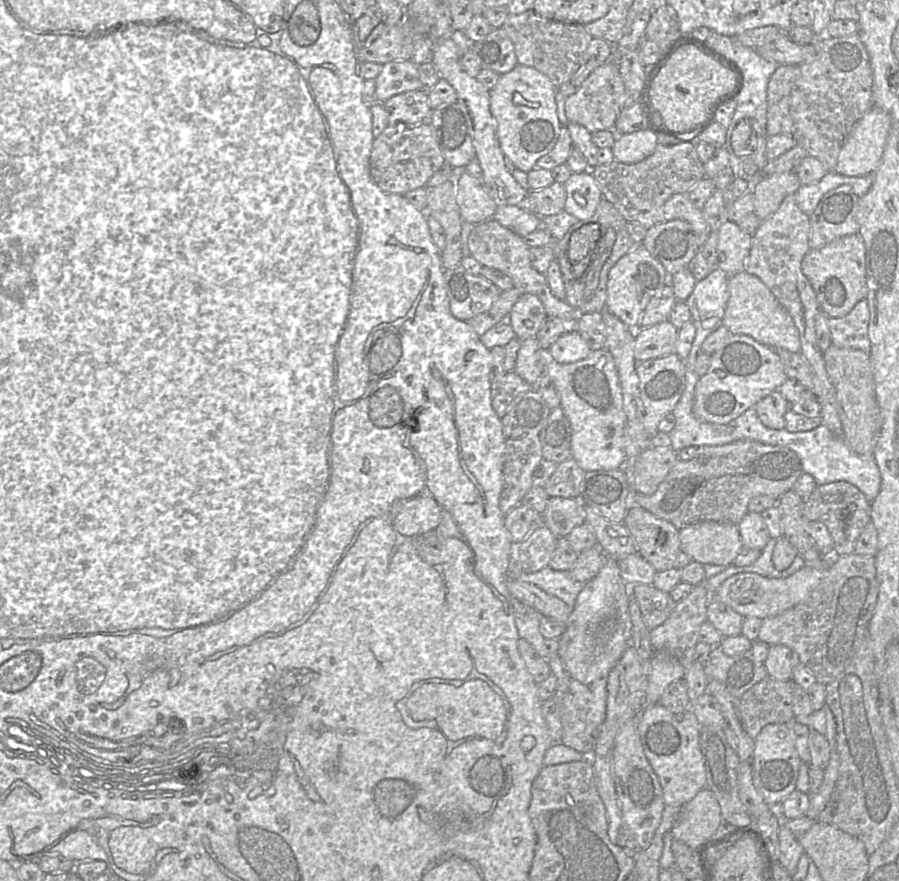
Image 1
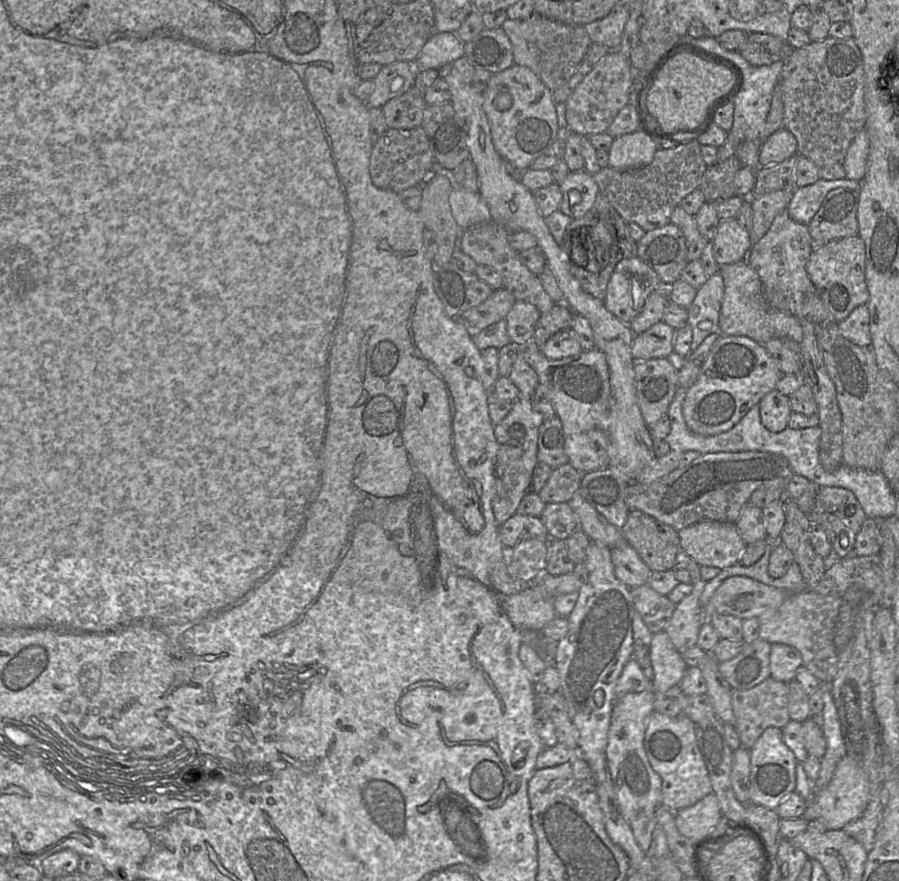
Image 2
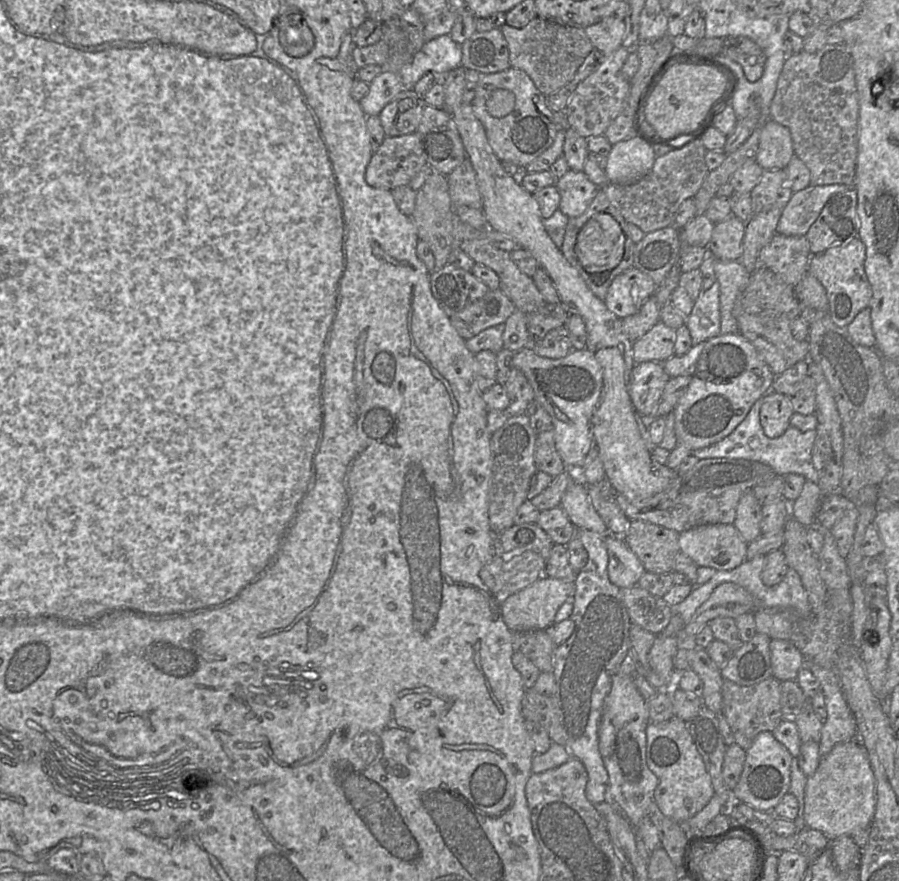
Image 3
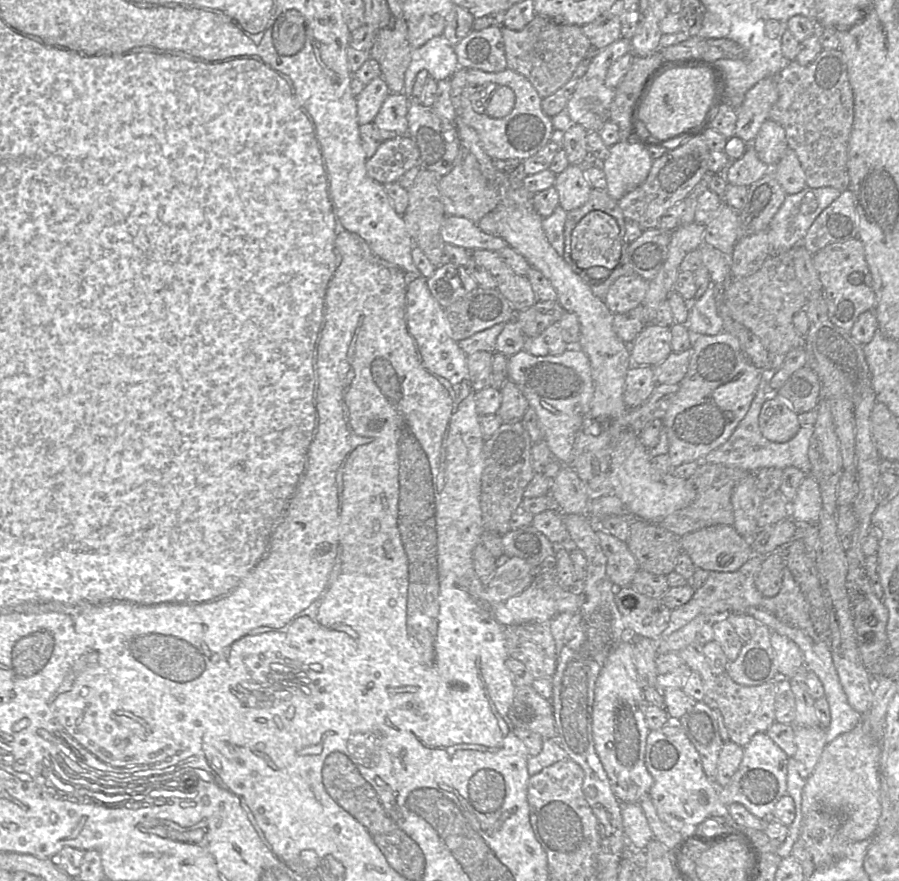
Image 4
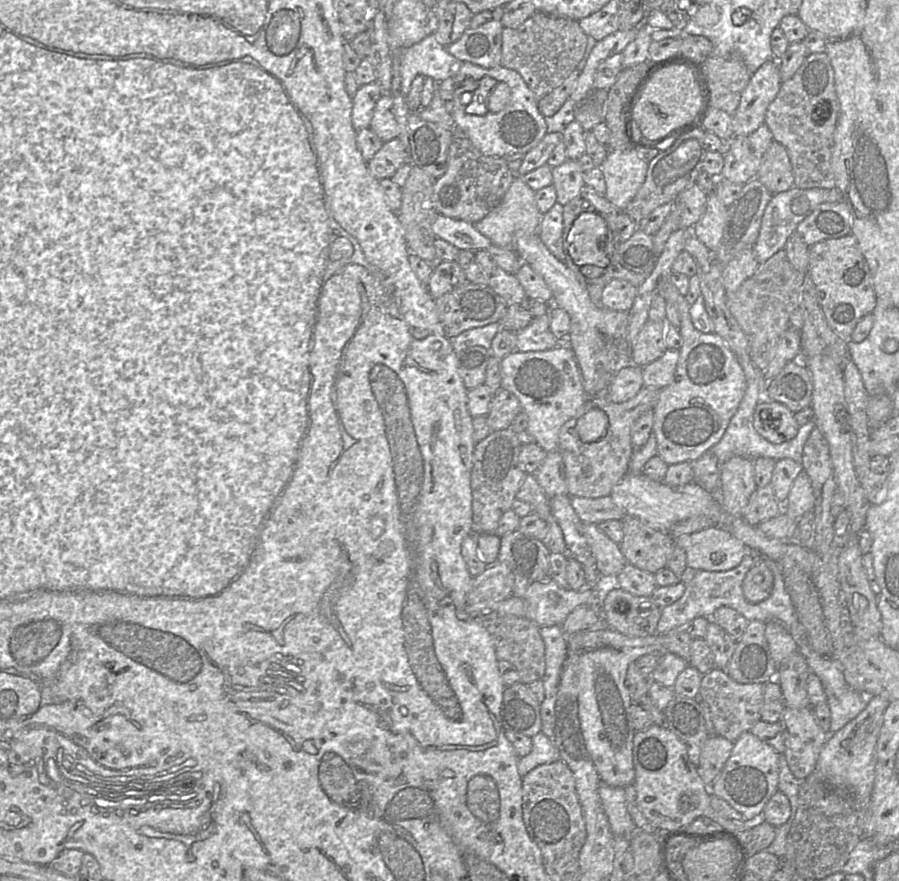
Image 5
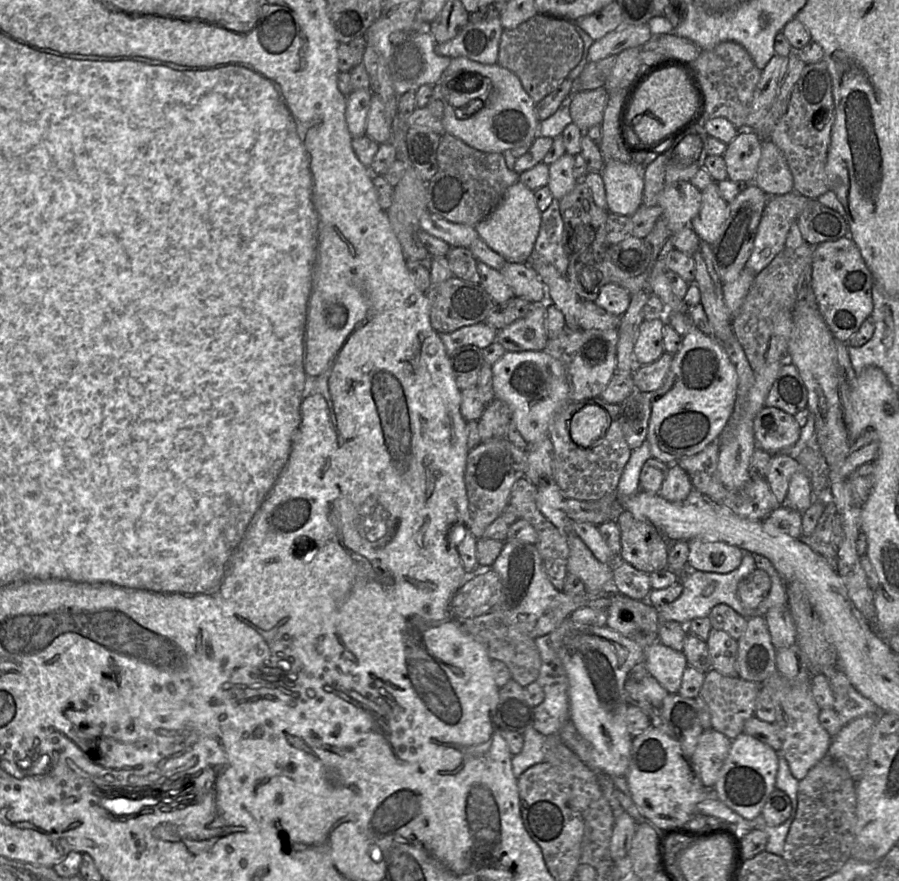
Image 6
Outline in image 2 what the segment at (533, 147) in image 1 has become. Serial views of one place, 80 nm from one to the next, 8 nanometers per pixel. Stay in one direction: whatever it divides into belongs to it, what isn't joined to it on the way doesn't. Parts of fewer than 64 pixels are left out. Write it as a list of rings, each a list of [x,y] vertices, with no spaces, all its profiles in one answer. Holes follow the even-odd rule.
[[[513,64],[491,75],[483,96],[483,110],[490,125],[494,148],[503,159],[510,161],[518,169],[530,168],[534,160],[551,147],[559,130],[552,91],[531,69]],[[500,92],[507,92],[512,96],[512,106],[506,111],[498,111],[494,106],[494,99]]]

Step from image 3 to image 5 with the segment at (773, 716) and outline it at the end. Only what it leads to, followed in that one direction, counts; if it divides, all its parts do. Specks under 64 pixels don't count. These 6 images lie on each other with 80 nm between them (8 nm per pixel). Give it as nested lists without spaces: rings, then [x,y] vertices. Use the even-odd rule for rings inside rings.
[[[715,668],[703,676],[700,698],[710,709],[715,733],[734,742],[761,720],[764,684],[740,684],[734,681],[726,670]]]

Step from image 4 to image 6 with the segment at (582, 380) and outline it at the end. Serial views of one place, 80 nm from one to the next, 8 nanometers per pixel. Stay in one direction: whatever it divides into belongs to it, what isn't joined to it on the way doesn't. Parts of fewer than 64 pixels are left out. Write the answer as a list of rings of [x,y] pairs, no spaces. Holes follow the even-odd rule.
[[[545,351],[505,352],[492,366],[495,398],[506,402],[512,412],[511,423],[527,443],[548,436],[556,413],[570,402],[570,386],[564,365]]]

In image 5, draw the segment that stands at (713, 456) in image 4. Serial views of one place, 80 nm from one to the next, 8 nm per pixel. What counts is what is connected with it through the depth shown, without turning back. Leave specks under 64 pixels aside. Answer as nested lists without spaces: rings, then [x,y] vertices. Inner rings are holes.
[[[736,354],[736,356],[746,377],[746,390],[739,407],[735,415],[732,417],[721,441],[712,447],[710,451],[716,455],[721,466],[731,458],[737,456],[752,460],[755,460],[759,457],[769,457],[775,461],[784,458],[790,458],[801,463],[804,446],[810,434],[816,427],[815,420],[809,421],[806,425],[801,426],[797,436],[788,442],[782,444],[773,444],[763,438],[754,427],[754,414],[756,408],[764,399],[764,387],[766,386],[766,382],[763,381],[763,372],[760,372],[756,368],[748,354]]]

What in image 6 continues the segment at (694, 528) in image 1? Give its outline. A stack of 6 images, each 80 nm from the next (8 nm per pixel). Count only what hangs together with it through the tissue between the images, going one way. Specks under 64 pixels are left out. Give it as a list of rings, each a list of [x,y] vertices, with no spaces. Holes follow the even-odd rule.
[[[694,538],[688,545],[688,568],[703,572],[730,573],[739,567],[744,555],[740,548],[724,542]]]

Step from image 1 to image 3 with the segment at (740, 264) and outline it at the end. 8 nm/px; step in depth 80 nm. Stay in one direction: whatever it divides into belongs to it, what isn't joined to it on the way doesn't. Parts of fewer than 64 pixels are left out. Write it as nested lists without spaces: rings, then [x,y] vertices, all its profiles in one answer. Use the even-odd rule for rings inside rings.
[[[735,215],[715,224],[707,250],[720,260],[739,260],[743,253],[746,223]]]

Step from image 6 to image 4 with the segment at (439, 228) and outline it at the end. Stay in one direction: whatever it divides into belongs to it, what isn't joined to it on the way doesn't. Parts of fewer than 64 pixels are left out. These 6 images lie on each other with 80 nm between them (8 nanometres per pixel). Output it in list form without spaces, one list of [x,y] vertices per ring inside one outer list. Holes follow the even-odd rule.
[[[446,216],[440,234],[445,243],[462,247],[467,251],[498,251],[508,246],[503,238],[487,234],[476,223],[458,216]]]

